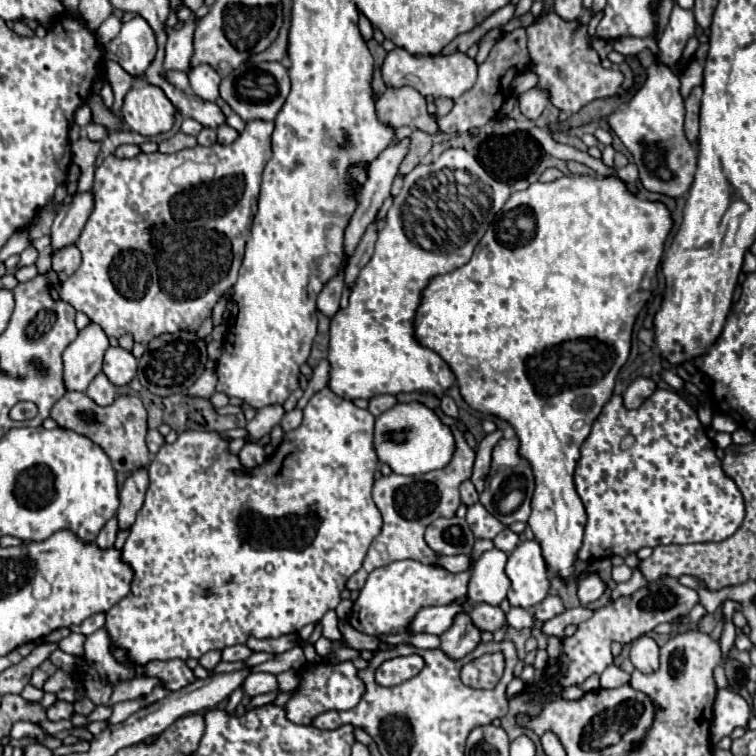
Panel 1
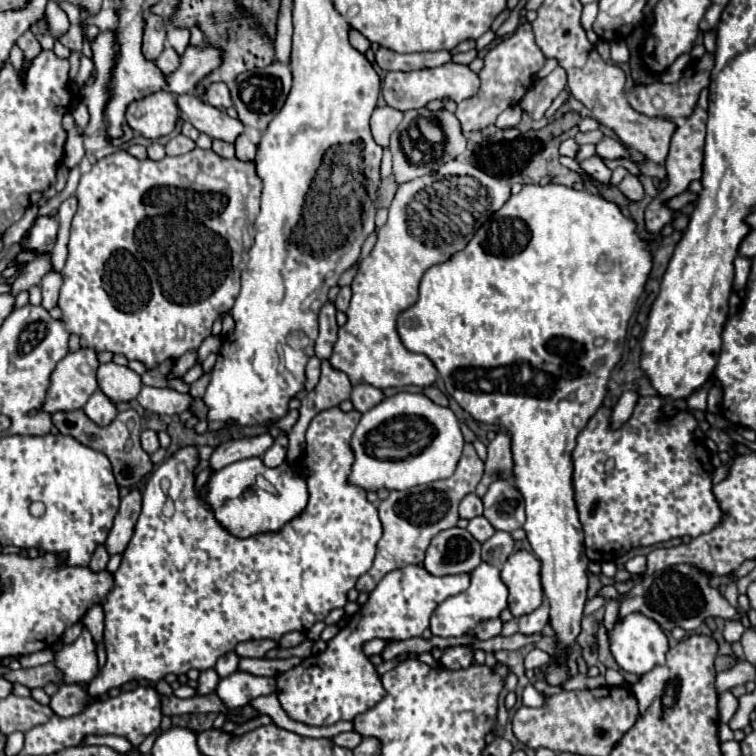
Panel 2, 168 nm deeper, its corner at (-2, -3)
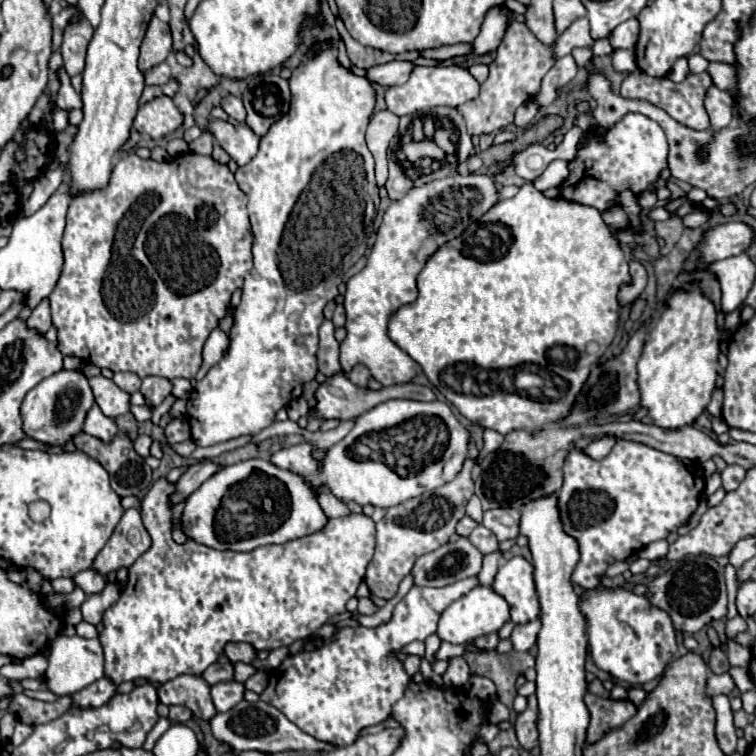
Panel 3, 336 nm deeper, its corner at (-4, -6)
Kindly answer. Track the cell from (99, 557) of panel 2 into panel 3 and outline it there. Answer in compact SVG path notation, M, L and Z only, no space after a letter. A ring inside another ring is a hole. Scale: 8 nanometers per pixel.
M83 570L83 572L79 572L75 578L73 578L73 582L75 582L75 586L79 586L87 596L93 596L93 594L99 594L99 592L103 592L103 588L105 588L105 578L101 576L101 574L97 574L95 570Z

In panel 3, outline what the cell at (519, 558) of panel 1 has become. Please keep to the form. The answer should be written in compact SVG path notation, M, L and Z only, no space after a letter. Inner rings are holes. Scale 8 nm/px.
M515 556L501 564L491 588L507 600L511 608L511 620L515 624L527 624L539 616L533 566L523 556Z

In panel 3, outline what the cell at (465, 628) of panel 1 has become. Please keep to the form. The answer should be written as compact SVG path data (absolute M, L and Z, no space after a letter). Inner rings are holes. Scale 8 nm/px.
M451 658L449 660L449 668L443 674L443 682L447 688L461 688L467 684L469 680L469 666L463 658Z

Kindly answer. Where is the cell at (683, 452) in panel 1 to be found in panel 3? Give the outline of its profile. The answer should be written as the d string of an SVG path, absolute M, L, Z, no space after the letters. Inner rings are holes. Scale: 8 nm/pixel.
M617 440L613 450L609 452L609 456L605 456L603 460L591 460L585 452L581 450L573 450L567 460L565 460L565 466L563 466L563 474L565 474L565 480L563 480L563 488L561 492L557 494L557 504L559 504L559 516L561 516L561 524L563 524L563 530L573 536L577 540L577 546L579 546L579 562L575 566L575 572L571 574L571 582L573 584L579 584L581 588L595 588L601 580L601 576L605 574L607 566L611 562L617 562L617 560L625 560L631 556L631 552L639 552L641 548L645 548L647 544L655 542L655 540L663 540L667 538L667 534L671 530L677 530L679 526L683 526L683 522L695 514L697 506L699 506L699 496L703 494L705 490L705 478L701 474L701 468L699 464L693 464L693 462L687 462L687 460L679 460L677 456L671 456L671 454L665 454L665 452L659 452L659 450L653 450L653 448L647 448L645 444L633 444L633 442L627 442L627 440Z

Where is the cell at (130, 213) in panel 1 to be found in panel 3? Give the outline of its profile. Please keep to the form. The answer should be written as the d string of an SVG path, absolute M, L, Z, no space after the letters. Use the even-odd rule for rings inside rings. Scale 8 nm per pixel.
M135 152L127 154L125 158L115 162L115 168L111 172L109 186L105 190L95 190L91 194L79 194L71 200L69 212L67 212L67 226L63 234L63 254L65 254L65 266L63 274L55 286L55 290L49 296L53 326L57 328L57 348L65 356L75 356L85 362L95 364L97 368L109 368L113 372L133 372L139 378L145 376L163 376L163 378L193 378L201 366L201 350L211 334L219 326L219 320L227 312L227 304L231 300L231 294L243 286L245 274L253 268L253 232L247 216L247 196L237 186L233 174L225 164L215 162L211 156L201 156L187 152L183 156L177 156L171 162L155 162L155 160L143 160Z

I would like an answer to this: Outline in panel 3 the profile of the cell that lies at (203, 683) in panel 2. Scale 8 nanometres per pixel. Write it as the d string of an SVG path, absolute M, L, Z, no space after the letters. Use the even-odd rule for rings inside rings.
M183 674L183 676L177 676L173 680L159 684L157 694L163 704L187 706L197 718L209 722L217 714L217 710L211 702L209 690L211 690L211 686L201 676Z

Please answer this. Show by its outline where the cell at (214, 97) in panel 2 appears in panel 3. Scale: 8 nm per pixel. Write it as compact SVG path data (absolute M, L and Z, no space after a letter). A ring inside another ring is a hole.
M225 96L225 98L221 100L221 108L223 108L231 118L235 118L237 122L245 122L245 108L243 108L241 98L237 98L237 96Z

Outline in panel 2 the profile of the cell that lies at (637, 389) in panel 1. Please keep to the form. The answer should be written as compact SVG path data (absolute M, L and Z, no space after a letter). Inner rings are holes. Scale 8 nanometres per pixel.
M625 391L621 395L621 399L617 401L617 405L613 409L613 415L611 415L611 427L623 425L633 415L633 409L635 409L637 399L639 399L639 395L635 391Z

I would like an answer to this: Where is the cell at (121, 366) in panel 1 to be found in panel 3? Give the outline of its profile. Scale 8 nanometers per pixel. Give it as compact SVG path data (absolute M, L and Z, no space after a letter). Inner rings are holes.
M103 376L89 378L95 404L101 408L101 412L109 418L117 418L121 414L129 412L129 394L123 392L119 386L115 386L113 380Z

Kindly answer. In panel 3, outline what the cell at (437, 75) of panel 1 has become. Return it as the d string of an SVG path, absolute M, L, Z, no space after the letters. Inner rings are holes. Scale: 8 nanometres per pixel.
M419 66L413 68L409 80L401 86L387 88L387 108L397 116L424 114L437 106L461 106L467 100L479 96L477 80L461 66Z

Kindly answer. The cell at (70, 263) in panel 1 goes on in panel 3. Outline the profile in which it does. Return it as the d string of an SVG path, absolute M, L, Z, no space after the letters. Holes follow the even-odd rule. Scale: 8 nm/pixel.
M43 300L27 318L27 326L35 328L39 334L45 334L51 328L51 312L49 312L49 300Z

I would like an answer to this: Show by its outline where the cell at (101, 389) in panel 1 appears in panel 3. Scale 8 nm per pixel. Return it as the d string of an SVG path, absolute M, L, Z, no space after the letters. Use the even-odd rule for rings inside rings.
M93 406L91 412L87 412L87 418L85 418L85 428L83 428L85 434L93 436L93 438L99 438L101 442L111 442L115 436L117 436L117 424L115 420L107 418L99 406Z

